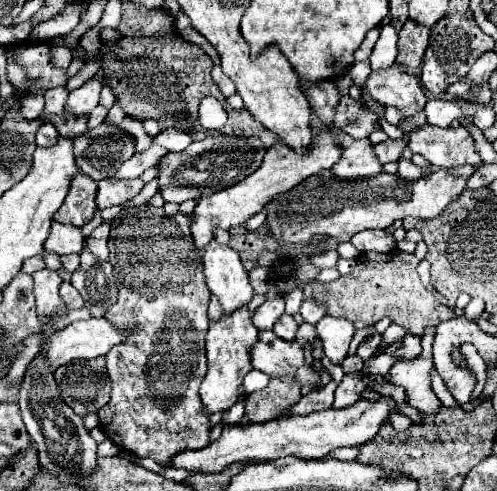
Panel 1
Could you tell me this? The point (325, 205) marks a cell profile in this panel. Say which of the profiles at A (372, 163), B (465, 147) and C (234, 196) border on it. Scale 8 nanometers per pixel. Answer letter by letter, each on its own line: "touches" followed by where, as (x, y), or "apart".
A: touches (353, 179)
B: touches (456, 166)
C: touches (295, 186)

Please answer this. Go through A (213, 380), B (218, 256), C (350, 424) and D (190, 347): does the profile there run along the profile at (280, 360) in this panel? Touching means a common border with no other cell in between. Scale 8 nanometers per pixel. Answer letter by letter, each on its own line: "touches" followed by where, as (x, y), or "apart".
A: touches (249, 351)
B: apart
C: apart
D: apart

